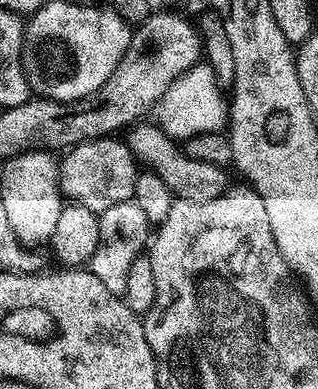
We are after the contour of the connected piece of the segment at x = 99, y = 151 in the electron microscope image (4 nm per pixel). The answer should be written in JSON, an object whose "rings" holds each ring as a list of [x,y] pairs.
{"rings":[[[118,136],[93,138],[79,146],[71,146],[61,155],[58,163],[58,186],[62,189],[63,199],[75,206],[88,208],[96,215],[112,208],[112,204],[133,199],[140,166],[129,145],[120,139]]]}

